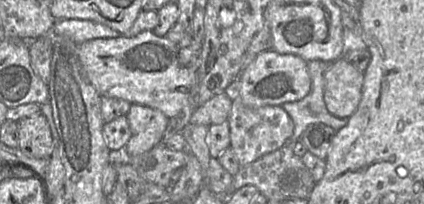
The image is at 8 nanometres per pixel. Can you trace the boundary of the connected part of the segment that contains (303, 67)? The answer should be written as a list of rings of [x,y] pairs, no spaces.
[[[273,49],[262,51],[258,56],[240,72],[234,80],[230,91],[230,98],[240,98],[251,107],[267,105],[282,105],[286,102],[298,101],[310,91],[311,79],[308,72],[307,61],[294,54],[281,54]]]

